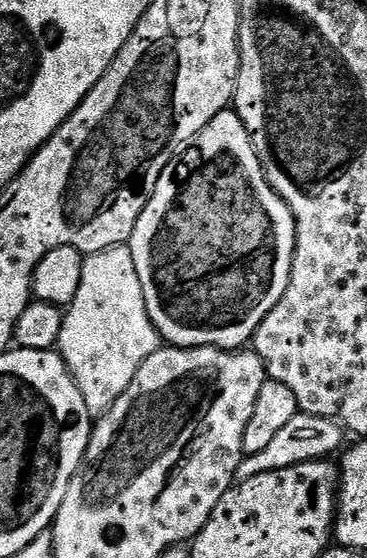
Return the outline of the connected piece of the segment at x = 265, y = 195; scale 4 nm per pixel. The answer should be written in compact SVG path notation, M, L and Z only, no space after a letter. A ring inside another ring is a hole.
M235 111L219 113L192 140L192 144L168 164L166 171L162 171L162 179L158 179L158 187L154 187L154 195L150 195L150 203L146 203L146 211L142 211L134 227L130 248L134 255L134 267L138 267L138 279L142 279L142 295L146 295L146 311L161 338L169 346L178 349L197 349L209 345L215 349L240 351L247 346L244 345L247 341L249 344L255 338L262 319L266 319L266 315L270 315L270 311L278 307L278 299L286 295L296 250L296 220L287 203L268 187L264 168L258 159L256 148L252 145L252 137Z

